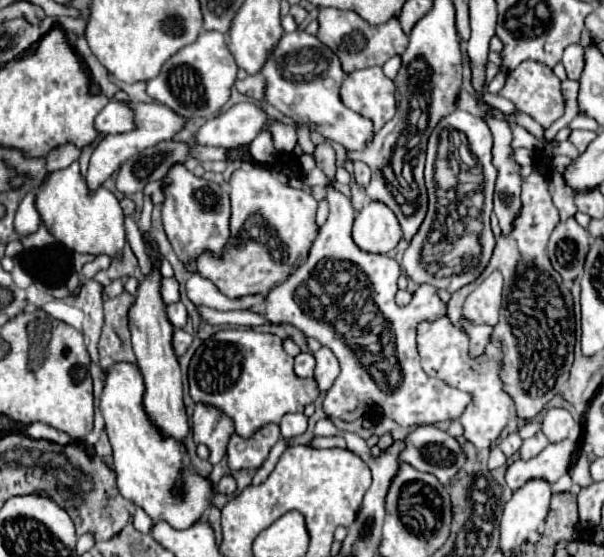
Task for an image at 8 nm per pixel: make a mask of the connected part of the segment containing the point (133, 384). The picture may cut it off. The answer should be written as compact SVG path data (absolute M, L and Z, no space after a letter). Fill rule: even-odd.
M115 362L113 366L109 366L105 370L105 382L103 382L103 390L99 396L99 410L103 414L105 432L109 436L111 448L113 448L113 466L115 466L115 474L117 474L117 488L127 500L141 506L155 522L165 520L173 528L179 528L179 530L189 528L193 522L197 522L203 516L203 512L207 508L207 498L213 498L213 488L211 488L209 480L201 478L197 472L193 472L187 466L185 448L181 444L177 444L177 440L157 436L157 428L153 428L153 424L149 424L149 418L145 416L145 408L141 408L143 392L145 392L143 376L137 370L137 366L133 366L131 362ZM179 470L181 470L181 478L183 478L181 494L177 494L173 490L175 482L179 478Z

